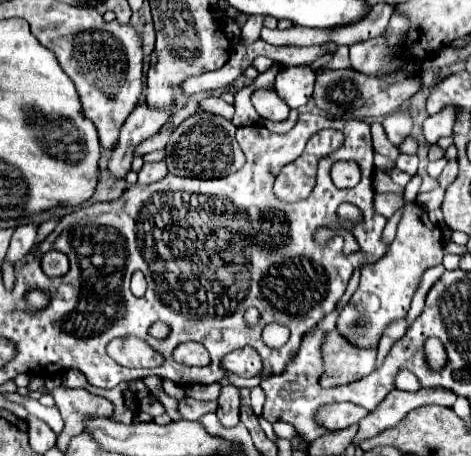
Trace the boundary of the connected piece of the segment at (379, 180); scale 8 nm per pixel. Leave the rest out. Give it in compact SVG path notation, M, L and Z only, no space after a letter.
M374 170L374 190L376 192L396 192L396 194L402 194L404 188L396 186L392 180L390 180L390 174L386 170Z

